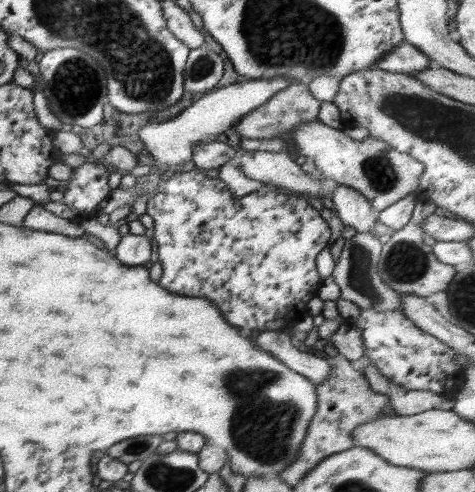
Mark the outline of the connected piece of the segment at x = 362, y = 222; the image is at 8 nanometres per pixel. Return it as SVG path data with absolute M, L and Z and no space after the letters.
M338 184L332 190L332 198L337 216L345 226L360 232L373 232L378 222L378 212L372 210L367 198L357 190Z

